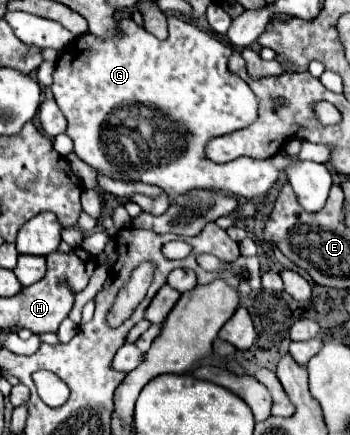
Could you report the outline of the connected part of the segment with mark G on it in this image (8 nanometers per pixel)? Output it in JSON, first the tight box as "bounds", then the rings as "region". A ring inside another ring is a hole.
{"bounds":[52,16,292,198],"region":[[[168,16],[166,40],[158,40],[142,26],[138,26],[132,18],[118,20],[114,34],[108,38],[84,34],[80,36],[80,44],[76,38],[60,52],[52,76],[54,78],[52,94],[68,120],[66,134],[74,142],[74,154],[80,160],[84,160],[88,166],[92,166],[96,172],[112,180],[156,184],[164,188],[168,194],[186,194],[190,190],[214,190],[238,198],[264,196],[276,184],[280,174],[284,174],[286,168],[292,164],[292,158],[277,154],[264,160],[240,157],[230,164],[214,164],[212,160],[206,158],[204,151],[211,139],[234,132],[236,128],[246,128],[258,118],[258,96],[238,74],[230,72],[228,68],[230,54],[232,54],[232,46],[222,44],[208,32],[198,30],[192,22],[186,22],[178,16]],[[136,102],[138,102],[138,116],[152,118],[152,124],[158,125],[162,131],[176,132],[176,136],[179,132],[186,136],[186,146],[180,154],[175,155],[174,158],[162,156],[157,162],[148,162],[138,156],[132,158],[130,154],[126,154],[124,144],[120,144],[118,140],[110,140],[110,130],[104,130],[106,116],[110,116],[114,108],[130,106]]]}

